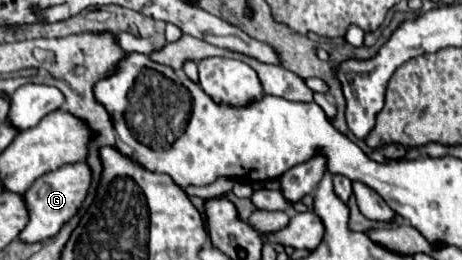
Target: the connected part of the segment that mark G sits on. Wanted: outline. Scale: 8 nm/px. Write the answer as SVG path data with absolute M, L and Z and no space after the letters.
M76 162L76 164L66 164L54 172L46 172L40 176L32 188L24 194L28 212L30 212L30 222L28 226L20 232L22 242L42 242L60 232L60 228L80 210L84 198L88 196L88 188L92 182L92 172L86 162Z

